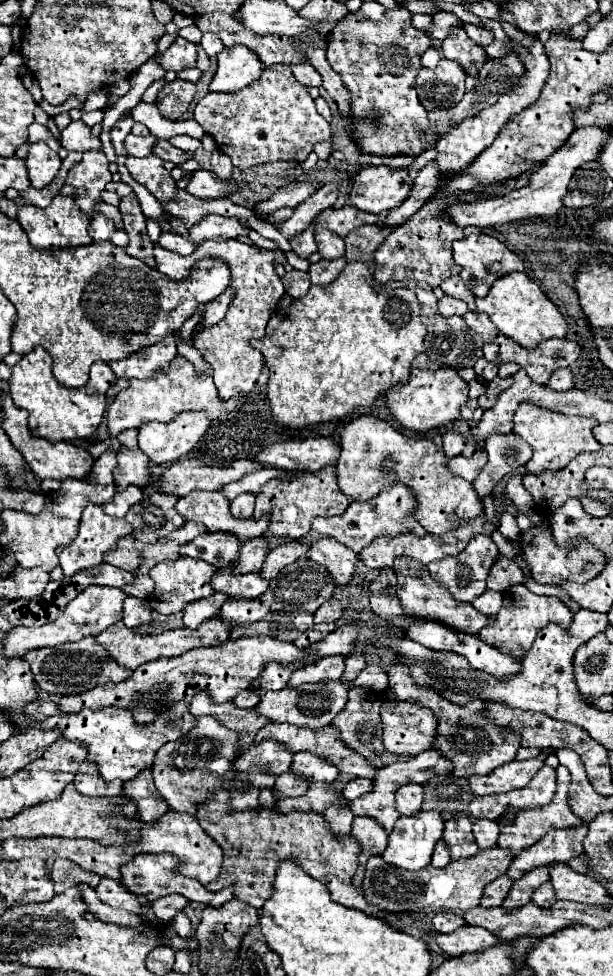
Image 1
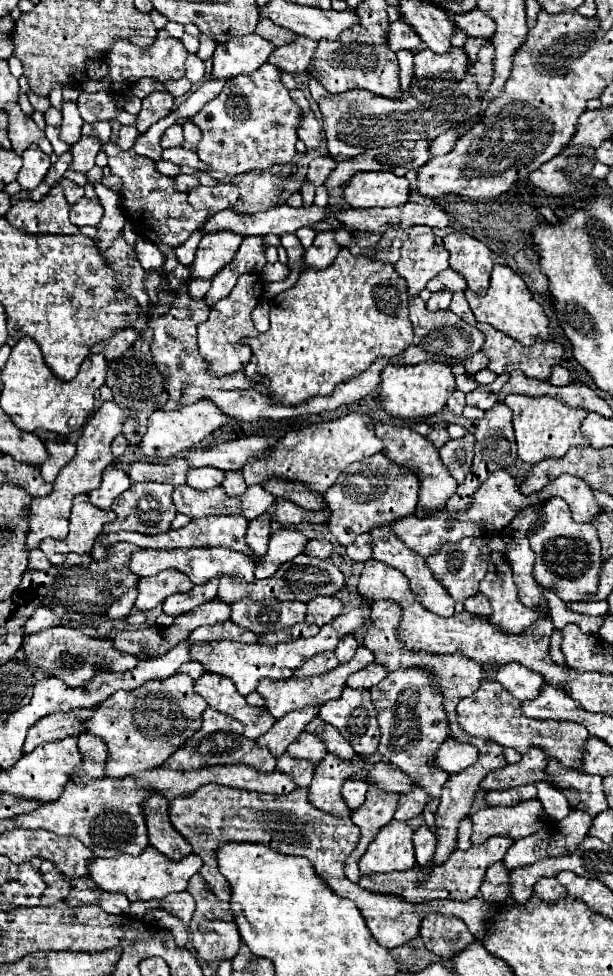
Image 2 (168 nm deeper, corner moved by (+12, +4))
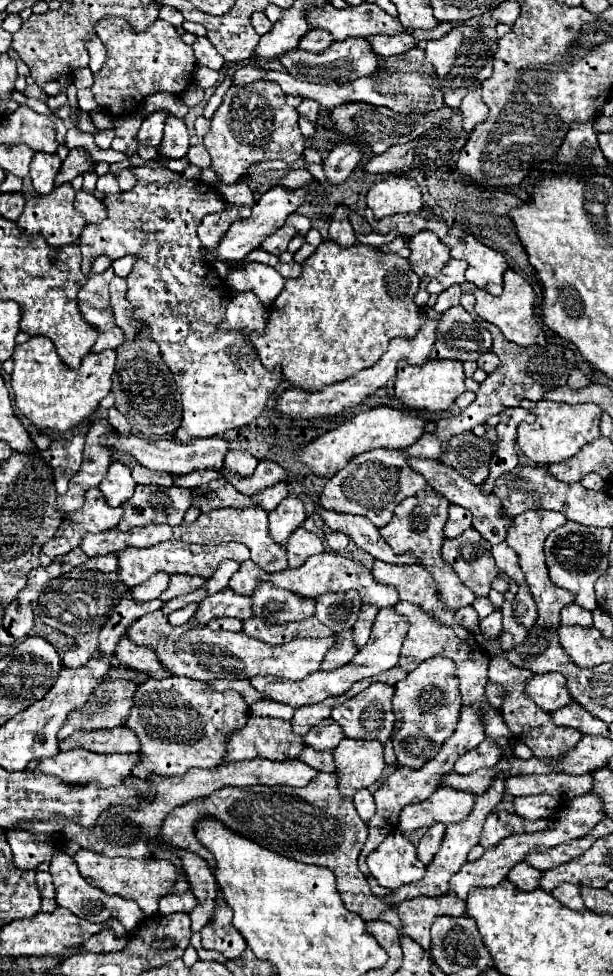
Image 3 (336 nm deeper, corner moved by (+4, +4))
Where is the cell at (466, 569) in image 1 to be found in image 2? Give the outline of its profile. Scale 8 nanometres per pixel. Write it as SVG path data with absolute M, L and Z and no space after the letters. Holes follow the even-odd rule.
M464 538L456 544L444 544L438 554L432 554L426 558L426 564L428 564L430 572L436 576L436 580L440 580L440 584L444 584L448 594L456 602L464 602L468 596L474 596L478 592L478 584L486 576L488 556L490 556L490 550L488 550L488 544L484 538Z

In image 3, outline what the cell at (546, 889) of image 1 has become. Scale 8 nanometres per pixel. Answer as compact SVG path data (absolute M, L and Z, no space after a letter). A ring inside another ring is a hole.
M560 884L558 888L552 890L552 896L564 904L566 908L570 910L584 910L584 900L580 896L580 886L574 886L574 884Z

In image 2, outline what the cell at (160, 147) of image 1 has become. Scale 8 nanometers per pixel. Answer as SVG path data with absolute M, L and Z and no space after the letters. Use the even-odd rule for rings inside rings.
M186 146L164 150L162 152L162 160L174 162L174 164L186 164L186 166L192 166L196 170L204 170L206 168L206 164L200 164L200 158L196 156L196 152L190 150L190 148L186 148Z

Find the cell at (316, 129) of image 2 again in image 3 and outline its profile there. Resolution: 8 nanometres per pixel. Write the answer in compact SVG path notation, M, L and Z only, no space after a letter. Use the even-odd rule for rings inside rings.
M304 98L302 104L298 106L298 112L300 112L300 116L308 118L310 122L316 122L318 108L320 108L320 104L316 104L316 100L312 100L312 98Z

